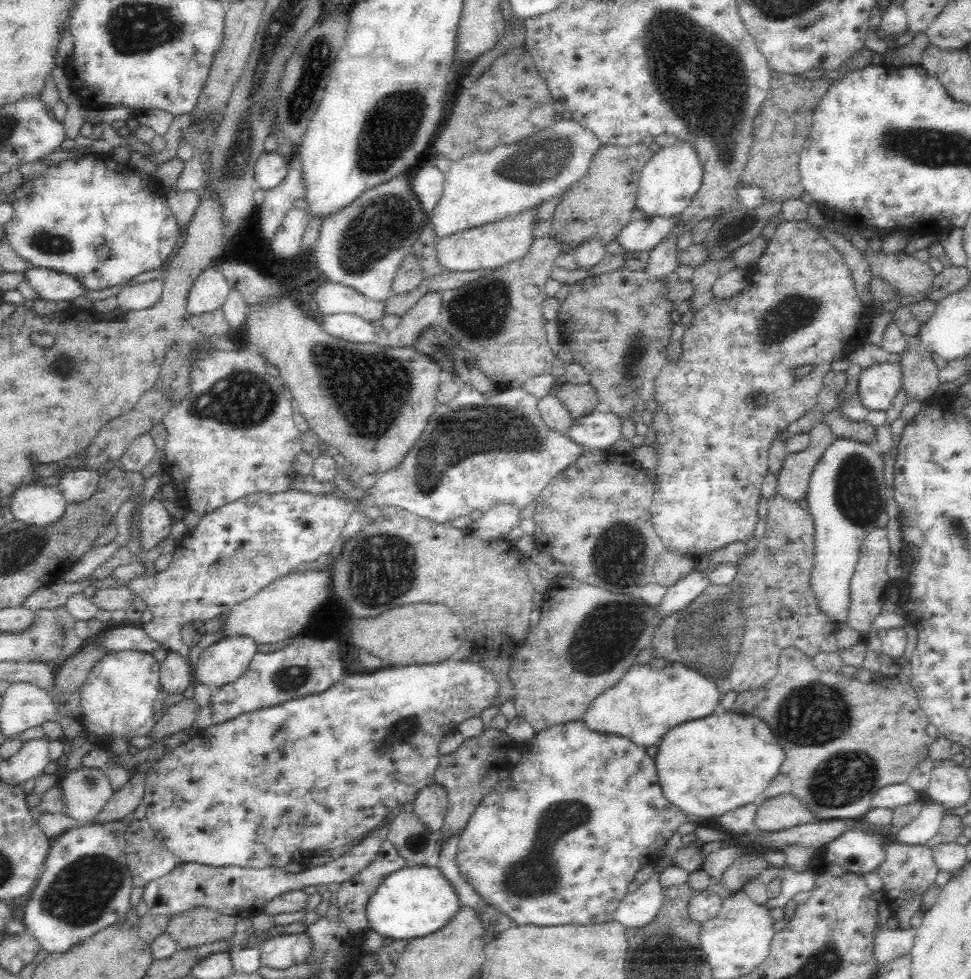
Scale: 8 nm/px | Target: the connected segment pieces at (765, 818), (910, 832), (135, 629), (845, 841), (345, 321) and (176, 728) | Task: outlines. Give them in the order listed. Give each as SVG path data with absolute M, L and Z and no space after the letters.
M791 793L764 799L758 805L755 825L766 832L779 831L816 820L811 811L800 799Z
M925 800L920 814L898 829L894 841L906 845L925 845L938 832L942 809L942 805Z
M129 623L126 626L120 626L118 630L110 630L106 636L104 647L110 651L117 650L141 650L144 652L154 652L154 650L166 650L172 652L170 647L166 647L164 643L152 639L142 626Z
M850 830L825 844L824 859L827 864L839 865L846 872L859 875L876 872L887 860L887 843L879 834Z
M330 313L321 316L321 328L332 336L353 342L376 342L372 321L354 313Z
M187 699L170 705L166 708L166 712L158 717L154 722L154 726L150 728L147 736L154 742L169 738L172 734L186 731L193 727L197 716L198 704L194 699Z

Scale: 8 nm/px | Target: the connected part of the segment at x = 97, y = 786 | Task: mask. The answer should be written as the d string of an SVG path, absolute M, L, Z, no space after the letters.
M80 767L59 779L63 791L63 812L77 821L89 822L115 792L99 768Z

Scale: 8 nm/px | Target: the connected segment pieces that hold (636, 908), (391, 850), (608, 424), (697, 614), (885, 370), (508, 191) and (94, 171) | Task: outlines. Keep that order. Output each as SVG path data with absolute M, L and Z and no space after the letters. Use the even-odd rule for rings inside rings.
M656 862L650 878L636 892L629 892L620 901L612 920L626 928L641 927L654 920L663 901L663 888L659 883L659 862Z
M386 837L382 841L378 854L376 854L372 862L366 865L364 870L361 870L358 874L352 876L352 878L340 882L340 887L334 893L336 896L336 906L339 910L338 917L349 930L362 930L364 933L370 932L370 921L368 921L368 917L366 916L366 906L368 906L370 896L376 892L376 888L380 886L380 883L386 876L390 876L392 872L396 872L396 870L404 867L406 867L406 860L399 856L398 850L392 845L392 841Z
M599 408L584 416L574 418L567 434L590 450L606 450L622 437L620 431L622 424L623 420L620 420L620 415L605 408Z
M778 493L768 500L768 504L765 534L756 548L744 554L742 560L735 565L736 578L727 587L710 584L690 606L657 622L653 632L651 647L654 656L695 669L711 680L722 696L733 690L747 691L770 680L776 674L783 648L797 648L810 658L819 652L835 652L837 649L835 634L839 625L828 620L818 610L811 589L811 570L816 548L816 525L813 517L808 510L786 500ZM780 608L787 608L791 616L780 617Z
M882 362L862 369L856 395L869 411L886 410L900 390L900 364Z
M562 118L512 144L469 152L445 172L442 198L428 216L437 237L514 218L572 190L582 180L594 156L605 144L576 120Z
M86 152L82 156L71 157L70 160L60 160L56 164L46 164L46 170L40 172L32 180L24 180L13 192L6 194L6 202L12 205L12 218L3 224L6 241L12 247L12 251L26 260L32 267L44 268L55 272L66 273L76 277L88 290L104 290L111 286L122 285L128 280L146 271L160 269L164 261L172 254L177 246L177 238L180 230L177 226L176 217L168 206L167 191L156 176L140 177L136 169L129 163L116 162L109 154L102 152Z

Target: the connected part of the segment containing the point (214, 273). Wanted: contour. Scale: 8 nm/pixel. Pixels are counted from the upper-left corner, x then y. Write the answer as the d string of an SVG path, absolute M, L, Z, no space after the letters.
M218 263L204 270L192 284L187 301L187 314L195 315L223 308L228 298L231 284Z

